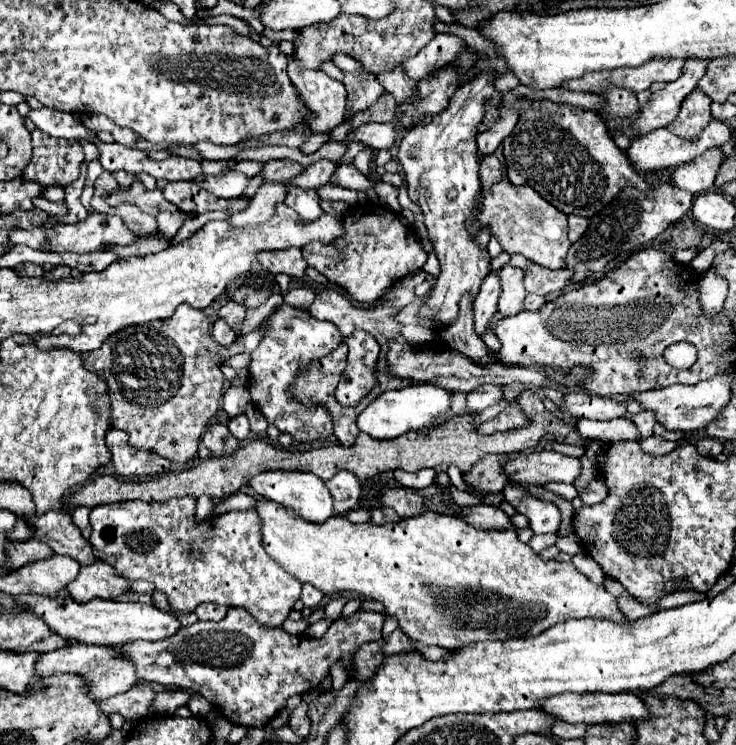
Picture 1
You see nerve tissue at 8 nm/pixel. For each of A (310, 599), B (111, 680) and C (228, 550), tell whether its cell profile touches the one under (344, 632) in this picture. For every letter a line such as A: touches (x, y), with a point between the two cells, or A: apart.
A: apart
B: touches (132, 661)
C: touches (254, 617)

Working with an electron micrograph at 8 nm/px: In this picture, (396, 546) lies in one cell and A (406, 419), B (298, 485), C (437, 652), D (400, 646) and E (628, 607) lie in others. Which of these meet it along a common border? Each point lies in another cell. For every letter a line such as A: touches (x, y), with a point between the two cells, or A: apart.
A: apart
B: touches (295, 513)
C: touches (432, 644)
D: touches (405, 634)
E: touches (620, 610)

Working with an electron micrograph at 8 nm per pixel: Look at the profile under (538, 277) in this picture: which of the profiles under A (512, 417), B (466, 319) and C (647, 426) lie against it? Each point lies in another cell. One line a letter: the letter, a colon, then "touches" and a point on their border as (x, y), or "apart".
A: apart
B: apart
C: apart

